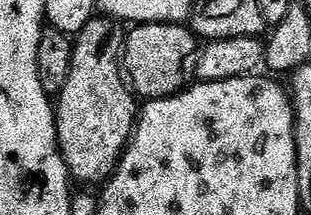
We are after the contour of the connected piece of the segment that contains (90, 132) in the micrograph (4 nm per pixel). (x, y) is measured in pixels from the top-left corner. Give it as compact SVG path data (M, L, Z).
M91 20L74 38L69 83L65 83L57 95L55 130L59 136L59 150L63 153L70 176L78 184L80 181L83 187L93 187L89 185L98 181L106 182L115 172L117 162L135 132L137 120L137 97L129 88L124 70L117 60L121 53L121 37L111 33L110 20L99 20Z

